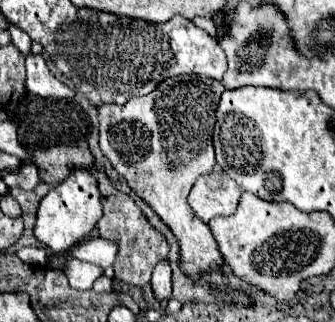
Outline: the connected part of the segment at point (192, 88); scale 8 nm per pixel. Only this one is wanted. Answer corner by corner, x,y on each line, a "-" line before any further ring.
178,76
160,82
156,90
142,98
132,98
124,106
106,104
98,108
100,150
114,170
128,180
128,186
148,202
180,240
182,270
198,276
222,264
216,240
188,204
190,188
200,174
214,170
212,130
216,106
226,88
222,82
202,76

